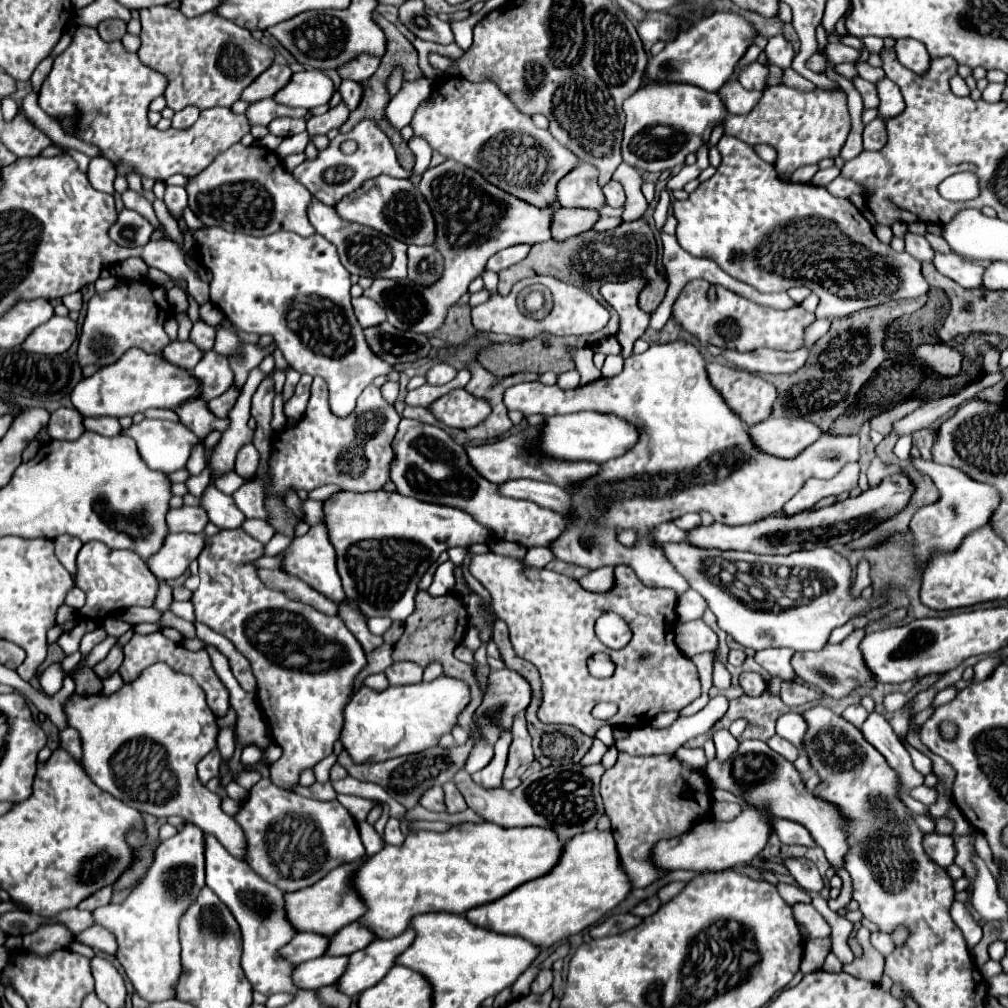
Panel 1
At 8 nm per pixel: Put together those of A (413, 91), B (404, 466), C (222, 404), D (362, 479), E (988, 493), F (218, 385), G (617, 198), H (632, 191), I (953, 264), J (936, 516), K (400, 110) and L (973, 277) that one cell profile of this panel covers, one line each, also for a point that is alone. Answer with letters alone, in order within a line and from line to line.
A K
B
C
D
E J
F
G
H
I L

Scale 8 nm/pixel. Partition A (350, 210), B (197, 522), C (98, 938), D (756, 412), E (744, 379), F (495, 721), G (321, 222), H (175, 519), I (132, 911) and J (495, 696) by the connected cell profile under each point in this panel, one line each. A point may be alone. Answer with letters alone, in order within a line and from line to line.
A
B H
C
D E
F J
G
I

